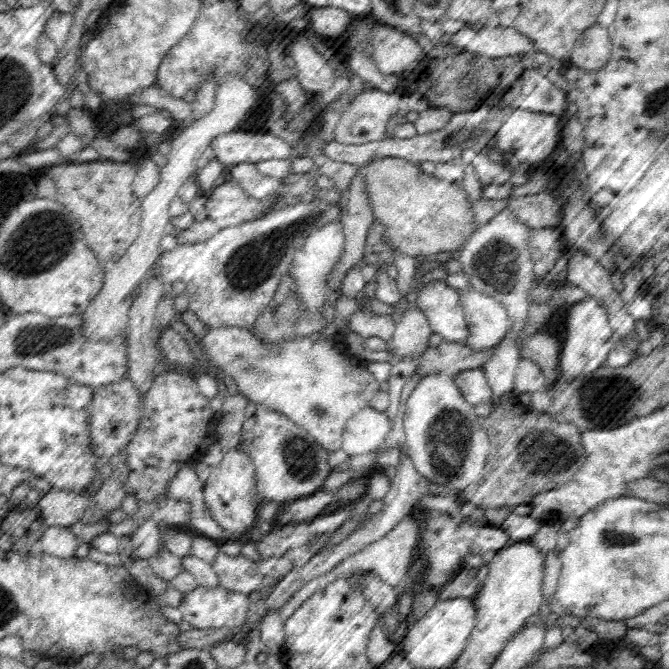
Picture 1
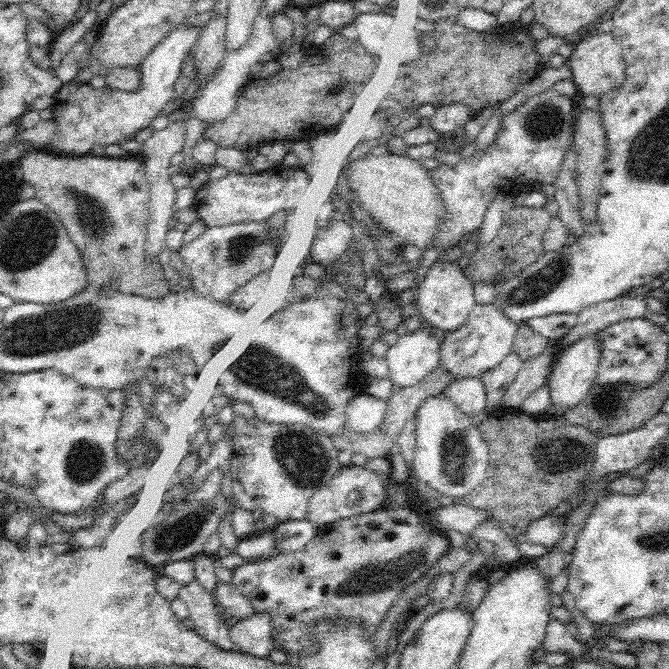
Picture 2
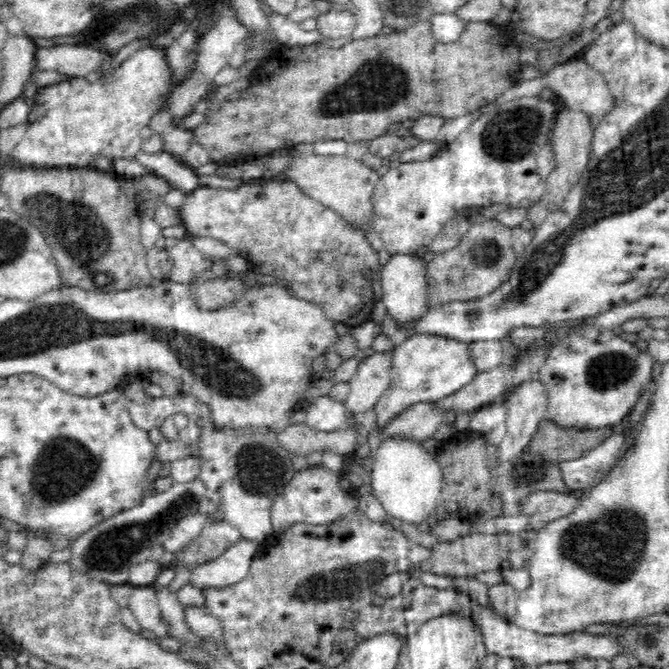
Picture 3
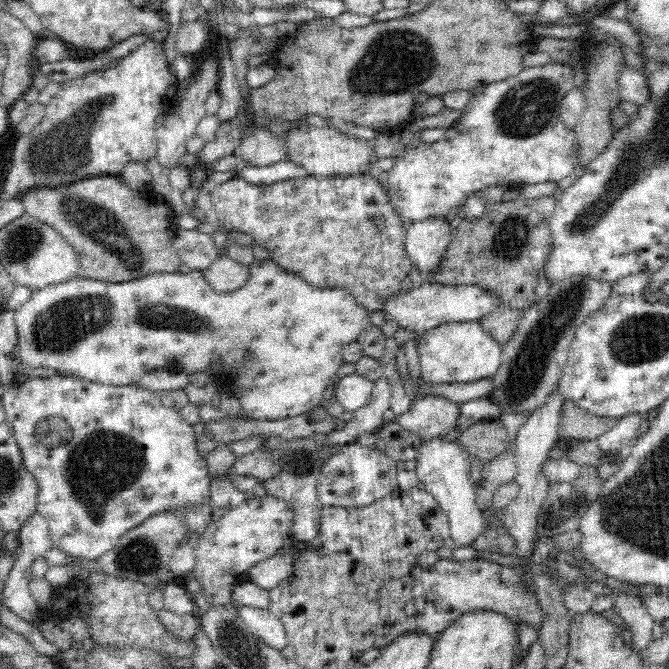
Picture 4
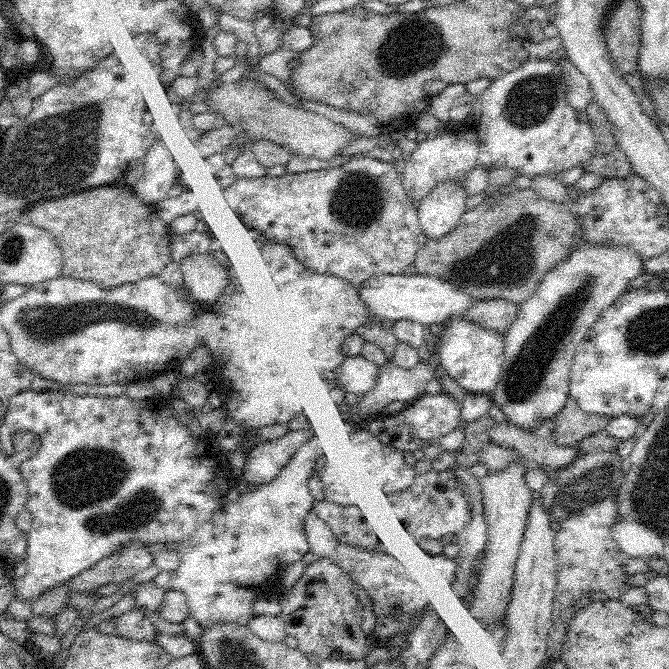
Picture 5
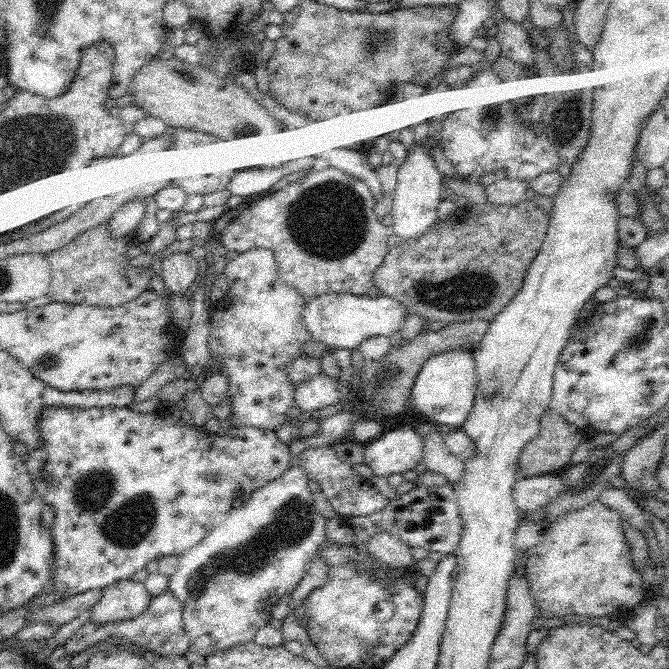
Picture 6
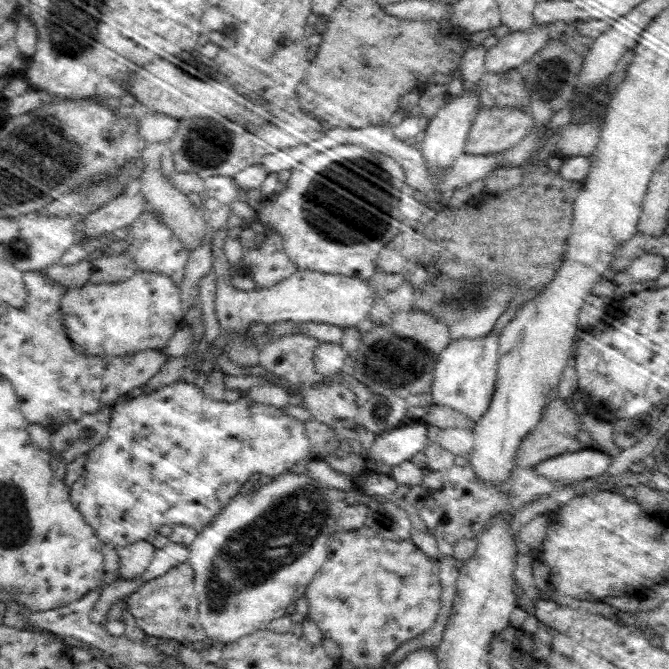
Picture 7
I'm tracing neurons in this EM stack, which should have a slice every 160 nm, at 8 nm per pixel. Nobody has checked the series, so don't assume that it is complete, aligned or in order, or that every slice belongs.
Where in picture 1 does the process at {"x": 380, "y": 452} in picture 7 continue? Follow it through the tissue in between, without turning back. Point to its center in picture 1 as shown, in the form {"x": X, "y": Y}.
{"x": 473, "y": 383}

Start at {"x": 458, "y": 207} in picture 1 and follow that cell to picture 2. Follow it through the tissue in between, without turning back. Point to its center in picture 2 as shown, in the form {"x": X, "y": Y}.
{"x": 400, "y": 193}

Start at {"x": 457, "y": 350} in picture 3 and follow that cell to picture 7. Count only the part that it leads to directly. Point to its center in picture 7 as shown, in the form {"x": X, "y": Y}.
{"x": 465, "y": 377}

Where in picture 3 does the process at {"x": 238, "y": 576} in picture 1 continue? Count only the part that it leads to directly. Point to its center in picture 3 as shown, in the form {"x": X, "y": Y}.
{"x": 280, "y": 624}

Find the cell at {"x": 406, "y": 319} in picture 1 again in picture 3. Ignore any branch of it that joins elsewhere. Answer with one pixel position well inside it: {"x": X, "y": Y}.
{"x": 373, "y": 376}

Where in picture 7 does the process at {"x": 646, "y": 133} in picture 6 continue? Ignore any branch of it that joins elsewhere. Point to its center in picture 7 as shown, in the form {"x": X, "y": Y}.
{"x": 661, "y": 195}

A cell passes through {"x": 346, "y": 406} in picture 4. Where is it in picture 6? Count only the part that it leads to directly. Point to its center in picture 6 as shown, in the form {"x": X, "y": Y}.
{"x": 320, "y": 391}

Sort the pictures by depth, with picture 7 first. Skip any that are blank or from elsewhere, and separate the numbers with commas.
7, 6, 5, 4, 3, 2, 1

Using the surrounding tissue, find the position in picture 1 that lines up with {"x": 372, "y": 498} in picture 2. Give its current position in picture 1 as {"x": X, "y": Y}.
{"x": 366, "y": 495}

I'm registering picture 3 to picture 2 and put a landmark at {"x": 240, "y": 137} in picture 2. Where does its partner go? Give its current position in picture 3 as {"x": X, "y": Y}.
{"x": 225, "y": 149}

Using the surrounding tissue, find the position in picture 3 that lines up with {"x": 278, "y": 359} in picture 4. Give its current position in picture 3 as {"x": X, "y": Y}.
{"x": 248, "y": 370}

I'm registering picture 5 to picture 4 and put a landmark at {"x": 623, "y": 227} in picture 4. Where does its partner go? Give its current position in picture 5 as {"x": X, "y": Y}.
{"x": 635, "y": 220}

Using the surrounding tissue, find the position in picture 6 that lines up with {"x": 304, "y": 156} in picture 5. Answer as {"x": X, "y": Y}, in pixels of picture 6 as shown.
{"x": 273, "y": 180}

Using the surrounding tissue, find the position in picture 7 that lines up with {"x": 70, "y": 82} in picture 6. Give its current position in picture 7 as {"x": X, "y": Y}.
{"x": 98, "y": 78}

